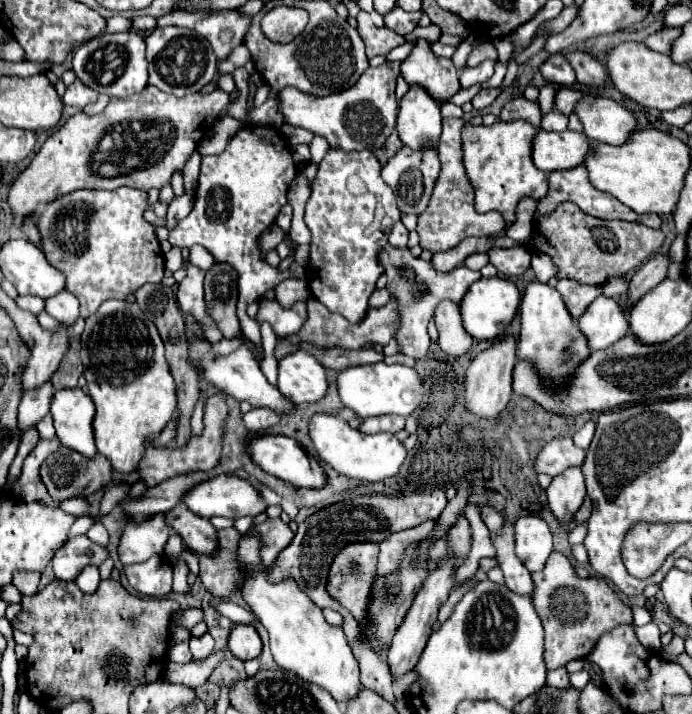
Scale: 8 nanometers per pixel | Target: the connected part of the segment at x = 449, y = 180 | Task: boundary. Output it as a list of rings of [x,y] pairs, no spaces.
[[[442,119],[442,137],[440,137],[440,177],[434,185],[432,199],[424,213],[418,215],[418,235],[420,247],[428,251],[448,251],[456,247],[466,237],[484,237],[484,235],[498,235],[504,231],[506,221],[500,213],[476,213],[474,209],[474,189],[464,173],[462,155],[460,155],[460,129],[464,127],[462,119]]]

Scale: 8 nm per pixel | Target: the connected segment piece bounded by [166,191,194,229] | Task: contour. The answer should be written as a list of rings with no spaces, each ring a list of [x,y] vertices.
[[[184,191],[182,195],[174,197],[170,201],[170,207],[168,207],[168,229],[172,229],[180,219],[184,219],[190,211],[192,211],[192,205],[194,205],[194,191]]]

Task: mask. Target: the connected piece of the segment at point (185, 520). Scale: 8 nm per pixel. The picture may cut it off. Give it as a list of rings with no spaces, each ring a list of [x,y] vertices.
[[[178,503],[174,509],[170,509],[166,513],[166,521],[168,527],[182,537],[186,547],[206,555],[216,553],[216,529],[210,525],[208,519],[192,515],[192,511],[188,511],[184,503]]]

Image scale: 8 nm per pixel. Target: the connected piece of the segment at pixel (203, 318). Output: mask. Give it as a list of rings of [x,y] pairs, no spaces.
[[[188,265],[188,275],[180,283],[178,293],[176,293],[176,299],[178,299],[178,305],[180,305],[180,309],[184,313],[190,313],[196,321],[200,321],[206,327],[216,329],[214,319],[206,315],[202,281],[204,281],[204,273],[200,269],[196,269],[194,265]]]

